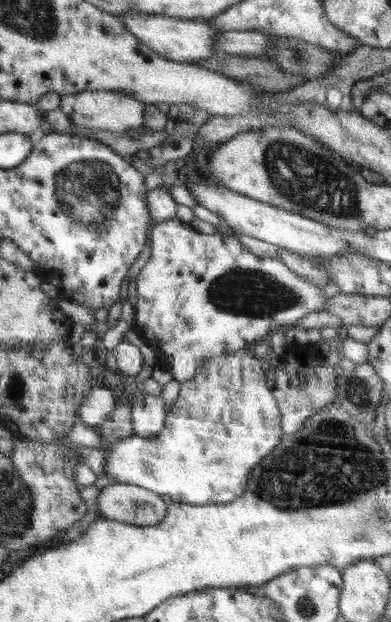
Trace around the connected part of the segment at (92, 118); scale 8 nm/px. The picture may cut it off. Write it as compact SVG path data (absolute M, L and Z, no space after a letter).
M85 91L74 95L60 96L60 109L68 116L72 124L99 128L121 133L121 130L130 128L133 133L138 133L137 126L143 124L143 110L147 105L131 94L123 91Z

